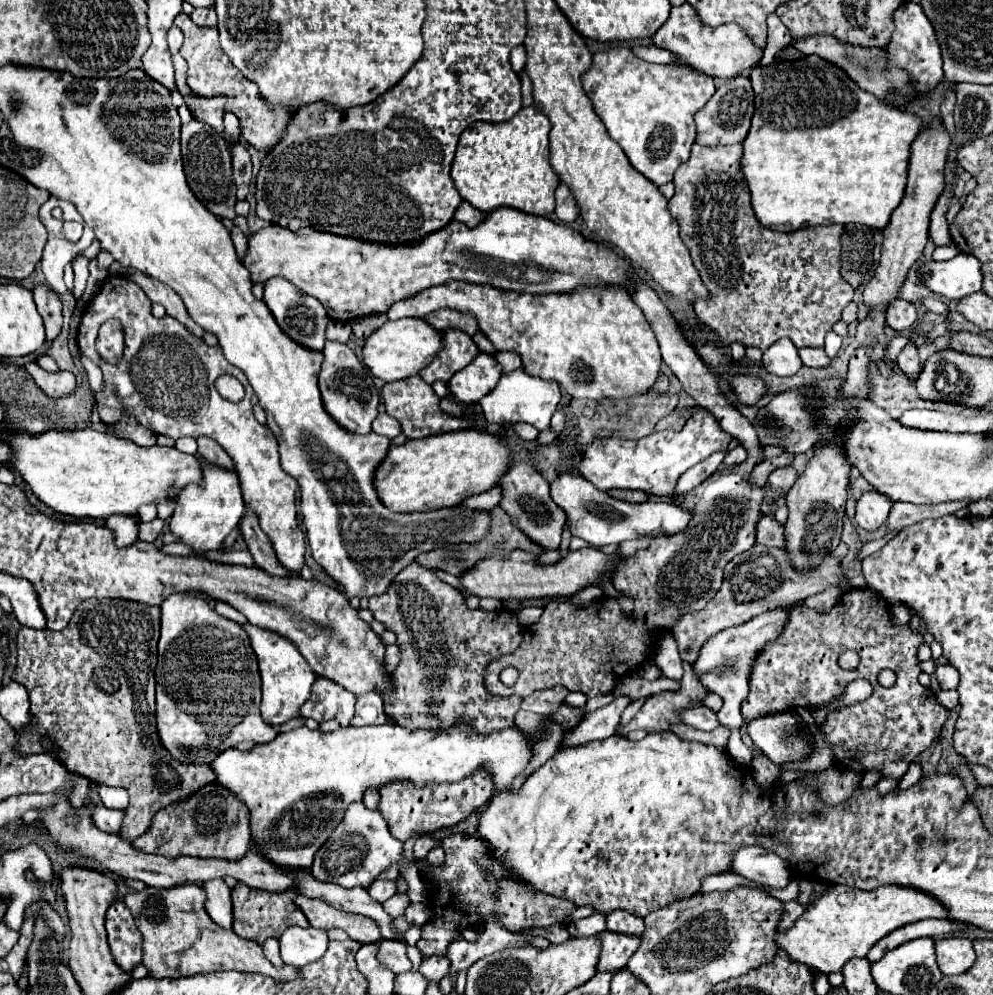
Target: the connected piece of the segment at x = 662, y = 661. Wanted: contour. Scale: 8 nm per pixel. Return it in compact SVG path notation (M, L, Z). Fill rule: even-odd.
M658 632L658 644L656 654L654 654L654 662L656 666L662 670L662 674L666 674L672 680L680 680L682 678L683 661L678 656L676 650L676 642L668 632Z

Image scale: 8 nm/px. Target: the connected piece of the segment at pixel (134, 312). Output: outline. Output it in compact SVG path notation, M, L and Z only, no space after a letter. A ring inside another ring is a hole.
M110 276L102 284L98 296L86 306L78 328L78 344L102 370L104 390L94 394L100 420L112 424L126 410L154 434L164 434L174 440L182 436L208 436L216 440L232 458L246 508L258 516L260 528L270 538L280 564L286 566L294 576L300 576L306 540L296 518L298 484L280 466L278 442L272 430L258 424L252 414L252 386L248 384L244 372L224 358L222 348L204 344L202 338L196 338L174 318L154 318L152 302L146 298L142 288L122 276ZM110 318L116 318L124 330L124 352L118 364L102 360L94 346L98 328ZM220 374L238 378L246 388L246 396L238 404L224 400L214 388L214 382ZM112 390L118 390L118 396L114 396Z

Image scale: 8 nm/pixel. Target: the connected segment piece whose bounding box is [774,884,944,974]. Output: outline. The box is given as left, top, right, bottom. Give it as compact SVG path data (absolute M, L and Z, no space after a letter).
M834 884L802 912L792 928L784 932L776 930L774 944L778 950L784 950L792 962L832 974L840 972L842 966L852 958L866 958L868 950L892 930L926 918L944 918L944 906L918 890L882 886L872 892L860 892Z

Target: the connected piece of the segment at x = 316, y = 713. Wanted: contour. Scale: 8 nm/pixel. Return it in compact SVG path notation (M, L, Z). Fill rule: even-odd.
M316 678L310 700L300 708L300 714L316 722L338 720L340 726L350 726L350 720L354 718L354 704L354 694L342 690L342 686L328 678Z

